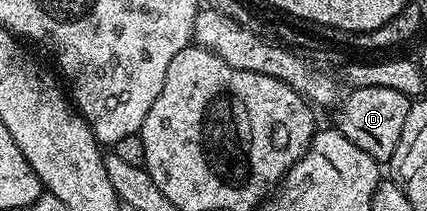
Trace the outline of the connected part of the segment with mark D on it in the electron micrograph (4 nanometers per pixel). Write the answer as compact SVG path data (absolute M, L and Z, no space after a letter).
M362 87L352 89L349 94L335 110L335 128L346 135L354 147L362 147L362 151L366 151L366 155L373 157L377 163L391 162L402 135L402 123L406 123L410 98L402 95L402 91L390 91L390 87Z

